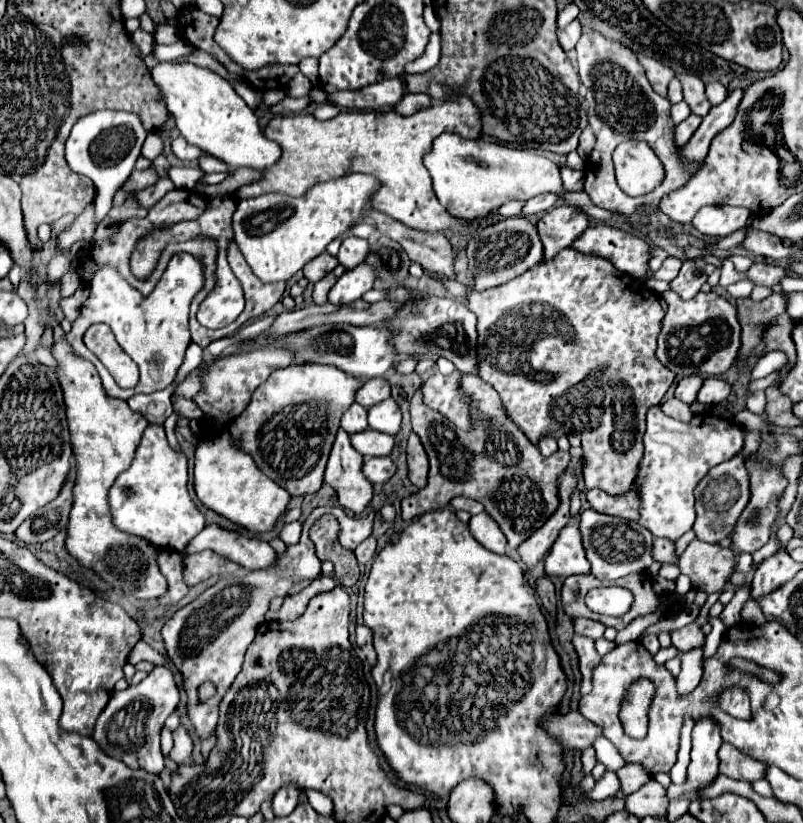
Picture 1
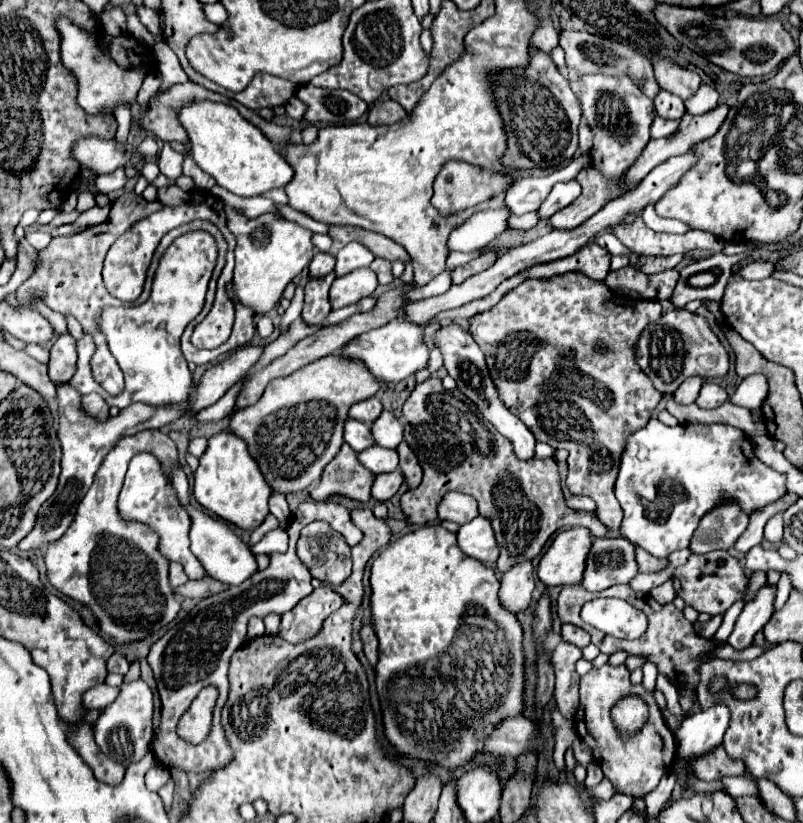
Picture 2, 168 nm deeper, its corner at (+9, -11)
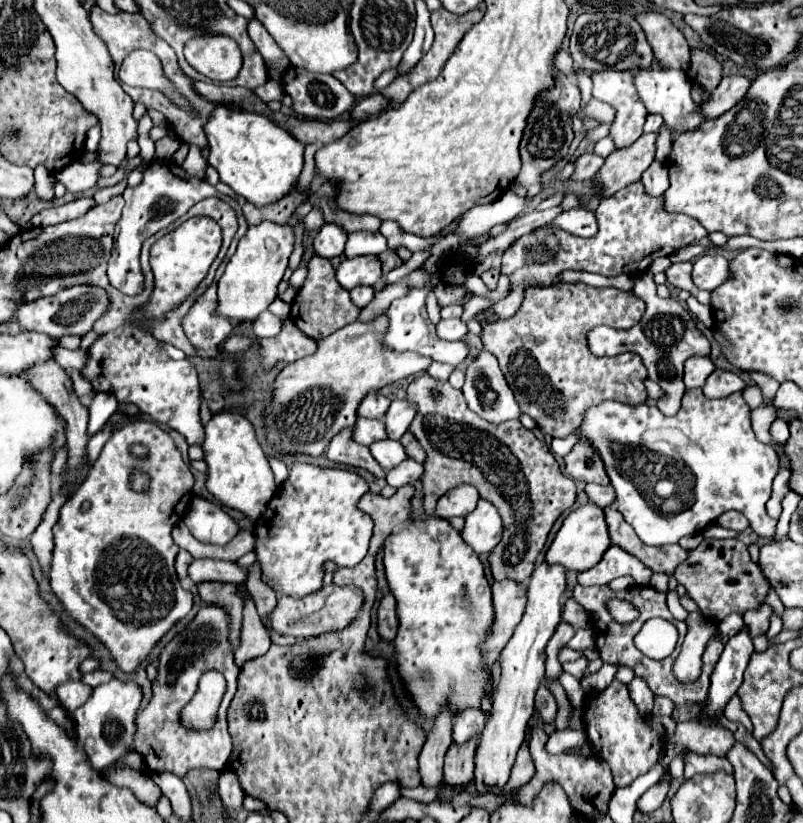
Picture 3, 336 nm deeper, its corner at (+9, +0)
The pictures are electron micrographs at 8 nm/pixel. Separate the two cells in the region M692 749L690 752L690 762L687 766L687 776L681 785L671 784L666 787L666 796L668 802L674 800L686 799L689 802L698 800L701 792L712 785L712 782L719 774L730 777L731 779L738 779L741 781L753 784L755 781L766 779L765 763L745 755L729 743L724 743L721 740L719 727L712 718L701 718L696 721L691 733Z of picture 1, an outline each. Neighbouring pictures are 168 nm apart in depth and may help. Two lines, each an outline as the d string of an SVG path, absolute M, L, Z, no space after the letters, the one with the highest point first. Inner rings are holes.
M701 718L696 721L691 733L692 749L687 776L681 785L671 784L666 787L668 802L686 799L689 802L698 800L701 792L712 785L720 774L718 751L721 748L719 727L712 718Z
M722 743L718 751L719 772L731 779L753 784L755 781L766 779L765 763L745 755L729 743Z

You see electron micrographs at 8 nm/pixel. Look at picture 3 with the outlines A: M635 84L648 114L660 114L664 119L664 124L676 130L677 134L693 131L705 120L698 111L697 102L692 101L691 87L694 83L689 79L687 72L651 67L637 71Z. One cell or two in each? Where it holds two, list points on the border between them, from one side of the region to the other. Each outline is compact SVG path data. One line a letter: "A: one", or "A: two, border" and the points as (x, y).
A: one

